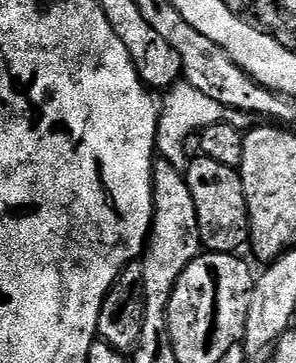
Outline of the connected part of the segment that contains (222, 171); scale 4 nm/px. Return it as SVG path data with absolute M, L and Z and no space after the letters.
M198 156L193 162L194 159L185 167L184 173L188 188L192 192L192 200L196 200L196 216L203 247L215 254L233 254L241 251L241 246L245 247L250 240L250 213L244 196L241 173L233 166L220 164L219 161L205 156Z

